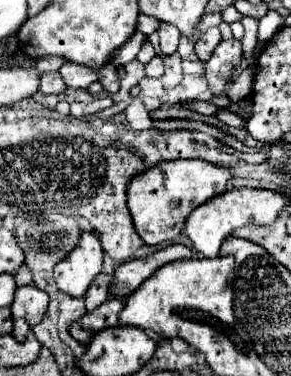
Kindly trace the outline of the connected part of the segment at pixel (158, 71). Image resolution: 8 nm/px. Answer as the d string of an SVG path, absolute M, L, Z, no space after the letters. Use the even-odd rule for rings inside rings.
M157 55L145 65L145 75L147 77L161 77L163 75L163 59Z

